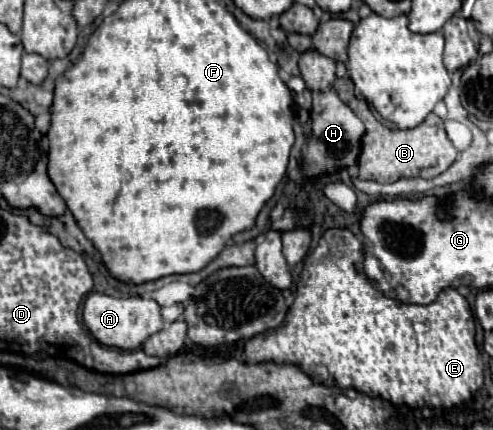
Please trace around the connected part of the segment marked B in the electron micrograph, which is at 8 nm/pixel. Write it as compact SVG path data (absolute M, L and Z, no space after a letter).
M337 78L335 90L339 98L355 110L363 120L367 132L363 136L363 150L359 156L359 178L377 180L377 182L395 182L401 178L435 178L445 172L457 158L457 150L443 130L443 120L435 114L429 114L419 126L411 130L389 130L385 128L369 110L363 98L357 98L353 92L353 82L349 78Z

